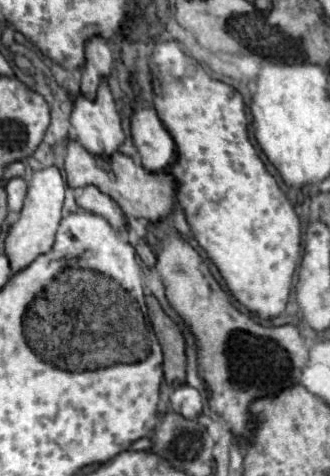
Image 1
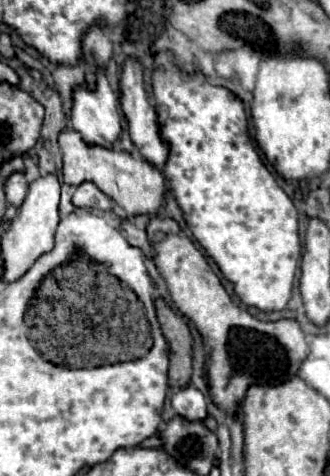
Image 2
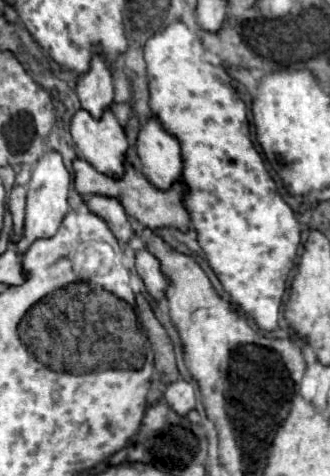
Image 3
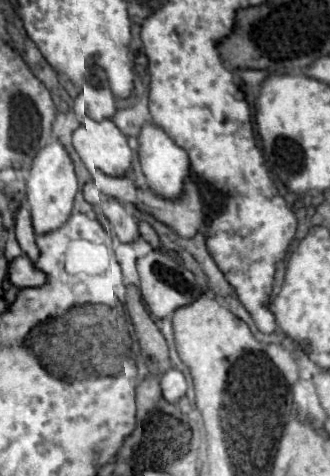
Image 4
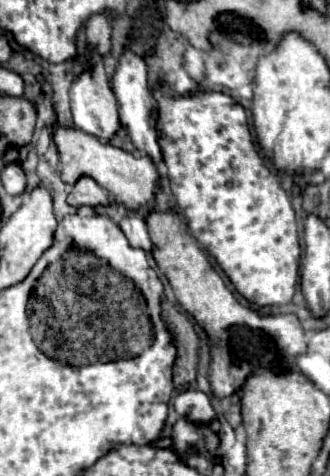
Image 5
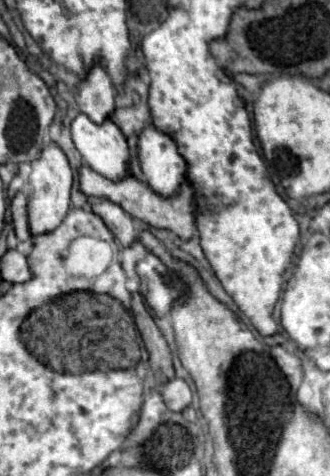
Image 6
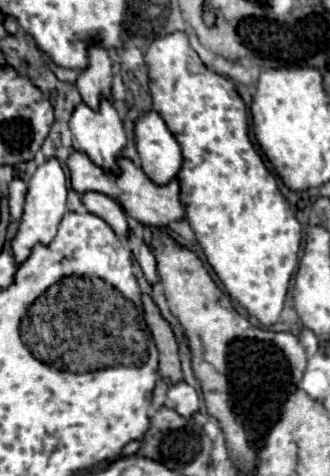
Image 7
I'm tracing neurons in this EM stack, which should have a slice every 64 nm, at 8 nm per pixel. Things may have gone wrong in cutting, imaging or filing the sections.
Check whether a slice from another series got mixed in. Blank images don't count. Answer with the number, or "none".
none

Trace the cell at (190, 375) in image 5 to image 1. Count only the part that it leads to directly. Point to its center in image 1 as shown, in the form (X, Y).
(169, 334)

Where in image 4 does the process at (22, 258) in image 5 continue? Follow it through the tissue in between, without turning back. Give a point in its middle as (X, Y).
(52, 188)

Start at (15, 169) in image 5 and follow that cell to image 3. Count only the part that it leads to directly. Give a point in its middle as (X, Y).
(17, 200)

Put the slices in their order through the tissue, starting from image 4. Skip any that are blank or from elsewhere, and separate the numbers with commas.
4, 6, 3, 7, 1, 2, 5

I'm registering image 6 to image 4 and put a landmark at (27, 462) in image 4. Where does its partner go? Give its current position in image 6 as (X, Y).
(26, 455)

